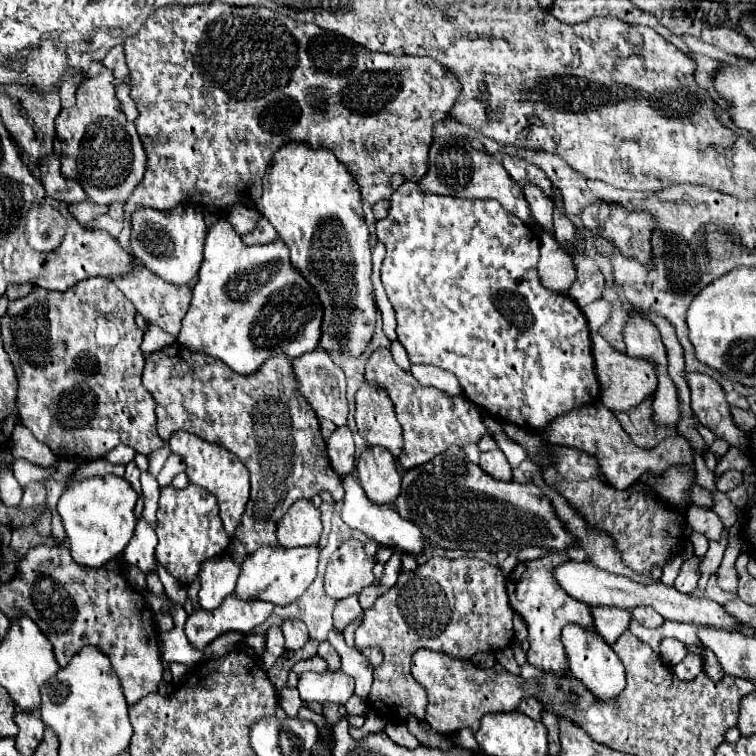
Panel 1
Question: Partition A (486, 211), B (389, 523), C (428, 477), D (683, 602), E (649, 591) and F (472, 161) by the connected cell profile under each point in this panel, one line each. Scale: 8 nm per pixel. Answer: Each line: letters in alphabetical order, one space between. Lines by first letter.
A
B
C
D E
F

